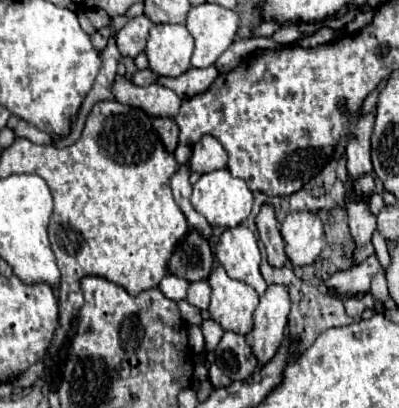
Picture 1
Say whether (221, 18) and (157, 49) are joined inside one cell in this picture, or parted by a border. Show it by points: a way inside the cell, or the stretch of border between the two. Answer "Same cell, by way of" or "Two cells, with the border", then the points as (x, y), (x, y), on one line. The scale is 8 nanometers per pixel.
Two cells, with the border (185, 25), (188, 28), (188, 31), (190, 31), (190, 35), (192, 35), (192, 37), (194, 38), (195, 43), (194, 54), (191, 58), (191, 68)

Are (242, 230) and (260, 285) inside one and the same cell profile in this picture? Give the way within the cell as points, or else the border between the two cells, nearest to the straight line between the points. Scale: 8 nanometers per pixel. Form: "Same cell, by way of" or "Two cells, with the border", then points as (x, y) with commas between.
Same cell, by way of (259, 284)

